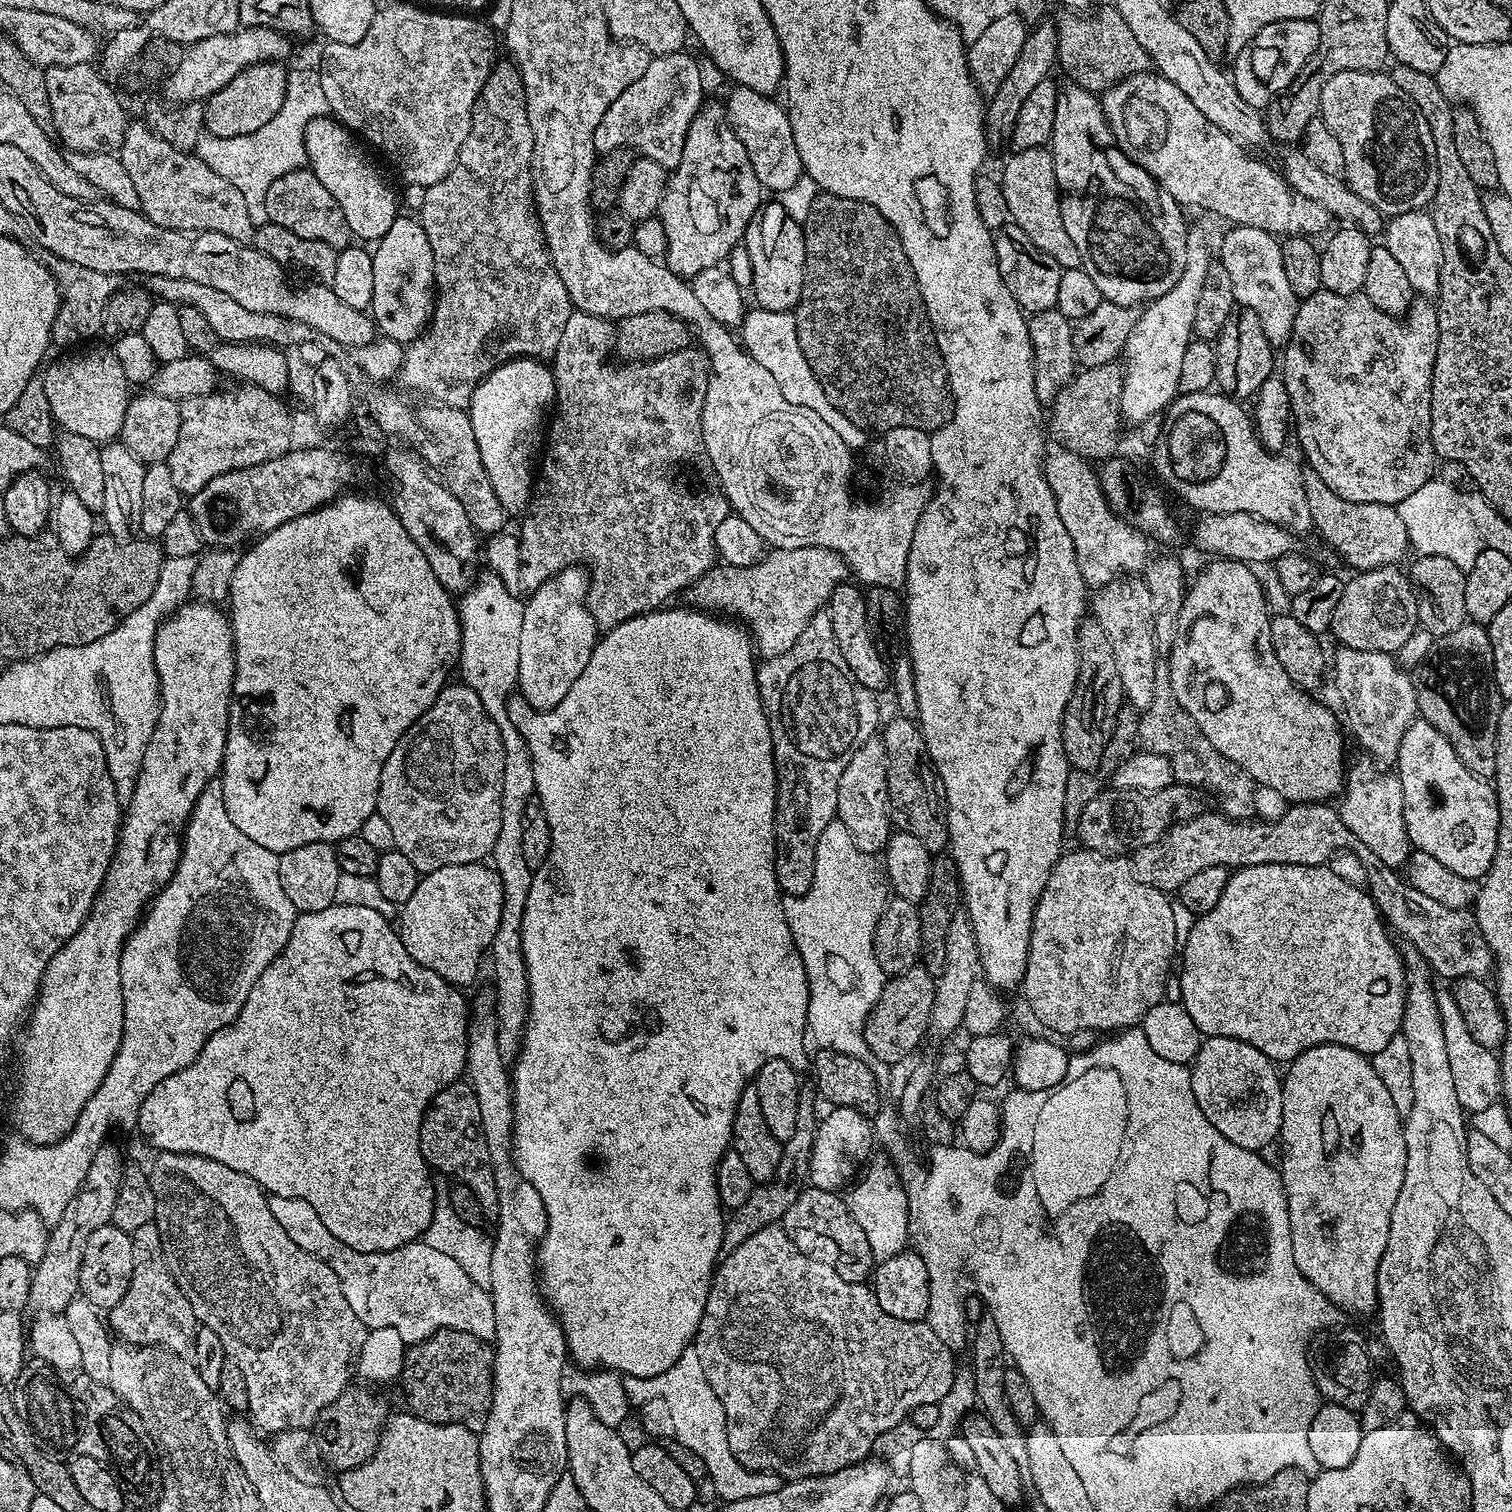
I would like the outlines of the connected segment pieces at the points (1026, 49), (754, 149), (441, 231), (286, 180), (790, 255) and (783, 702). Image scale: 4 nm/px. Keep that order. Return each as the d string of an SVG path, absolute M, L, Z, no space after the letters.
M1045 18L1029 31L1026 42L1022 42L1022 51L1014 62L1014 67L1006 78L1002 78L1002 86L992 96L987 97L984 109L984 135L989 141L1004 140L1011 137L1014 122L1018 122L1018 113L1022 110L1022 102L1026 102L1030 90L1038 86L1038 82L1049 79L1053 74L1052 67L1057 67L1058 34L1056 24Z
M739 86L731 89L726 107L726 122L738 134L738 142L746 146L746 154L750 154L750 166L754 166L754 174L758 174L761 189L768 188L773 194L790 190L794 182L802 175L804 167L798 158L798 146L794 146L794 130L790 126L790 118L785 105L772 96L763 96L749 88Z
M497 59L493 63L480 91L479 103L482 105L482 112L484 108L484 112L488 116L477 115L475 117L472 133L468 135L467 142L462 146L458 158L452 169L446 174L446 178L442 178L430 185L429 188L423 189L420 198L418 221L423 226L426 237L430 240L430 249L433 250L435 308L427 329L416 340L407 345L404 361L398 373L398 380L401 380L406 387L421 392L424 398L429 401L462 409L467 409L476 387L498 366L521 358L531 358L541 362L551 361L558 350L558 342L562 342L562 333L566 331L566 322L570 322L570 314L574 311L570 294L566 294L566 286L562 286L562 278L558 278L558 274L550 266L548 248L544 244L544 231L540 229L540 217L536 214L532 190L534 130L530 130L530 118L526 110L526 86L522 82L522 74L519 68L511 59Z
M307 167L296 169L290 174L282 174L266 190L266 214L269 221L278 226L286 226L298 238L310 238L314 242L326 242L334 249L349 247L354 237L350 226L346 226L346 214L342 214L342 206L334 202L334 197L322 182Z
M778 202L765 203L758 215L751 220L744 231L743 248L750 254L752 267L751 295L758 295L758 290L782 290L782 286L790 286L788 294L780 292L776 296L801 296L806 292L804 263L804 230L801 221L790 218L786 210Z
M826 610L816 612L810 622L806 626L806 630L802 630L802 634L798 634L798 642L794 642L794 646L790 646L790 650L786 650L786 654L778 654L777 656L767 657L756 669L756 681L758 682L758 690L760 697L764 703L764 713L768 716L768 725L770 726L770 734L772 735L772 749L774 750L774 762L776 763L776 881L784 896L801 896L806 894L806 890L810 890L810 882L814 882L814 854L818 846L818 838L822 838L822 830L826 830L826 826L832 820L837 819L836 807L838 806L838 782L842 778L842 770L846 770L846 762L850 762L850 758L854 758L854 750L858 750L858 746L862 746L862 742L866 742L866 738L877 735L878 729L881 727L880 708L876 705L877 693L873 689L862 686L850 674L850 666L846 666L846 658L842 658L842 650L838 650L838 642L834 638L834 626L830 626L830 614Z

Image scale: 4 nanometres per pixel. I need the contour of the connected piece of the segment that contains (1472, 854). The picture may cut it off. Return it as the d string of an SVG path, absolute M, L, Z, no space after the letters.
M1422 718L1413 720L1402 734L1394 768L1402 784L1411 847L1438 858L1454 874L1479 881L1490 870L1498 846L1500 811L1495 787L1485 777L1466 770L1454 754L1454 746Z

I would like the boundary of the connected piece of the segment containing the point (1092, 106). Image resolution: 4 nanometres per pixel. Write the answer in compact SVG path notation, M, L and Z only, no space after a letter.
M1081 91L1077 95L1061 95L1057 99L1050 141L1054 178L1060 191L1062 222L1080 255L1080 267L1090 274L1090 278L1094 278L1105 301L1125 306L1144 306L1166 294L1166 290L1170 290L1170 286L1182 278L1190 231L1189 225L1184 225L1185 209L1121 148L1096 144L1096 136L1109 135L1103 105L1091 92Z

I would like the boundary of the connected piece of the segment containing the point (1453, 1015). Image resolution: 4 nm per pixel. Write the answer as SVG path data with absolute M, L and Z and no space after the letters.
M1437 991L1436 1001L1442 1018L1442 1034L1446 1034L1446 1058L1450 1058L1452 1063L1454 1094L1458 1094L1461 1108L1473 1113L1486 1110L1486 1106L1497 1103L1501 1095L1500 1062L1497 1053L1470 1038L1466 1022L1462 1022L1462 1014L1458 1014L1458 1004L1454 1002L1451 991Z

